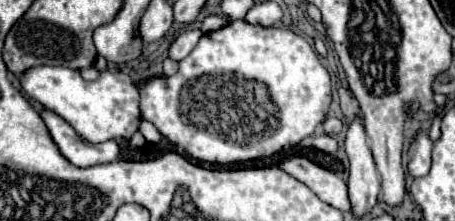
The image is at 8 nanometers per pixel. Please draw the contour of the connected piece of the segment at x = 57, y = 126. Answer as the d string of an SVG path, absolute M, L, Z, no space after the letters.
M44 110L42 118L54 138L54 142L58 144L60 152L74 164L74 166L96 166L96 164L108 164L118 160L120 154L120 146L110 140L110 142L102 142L92 144L86 142L82 136L78 136L78 132L60 116L56 116L54 112Z

